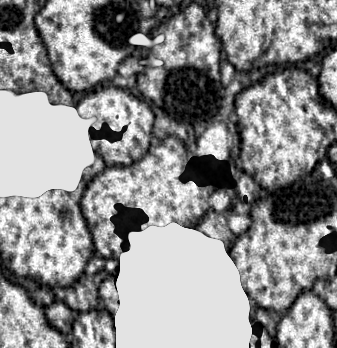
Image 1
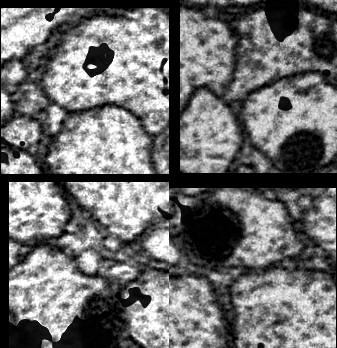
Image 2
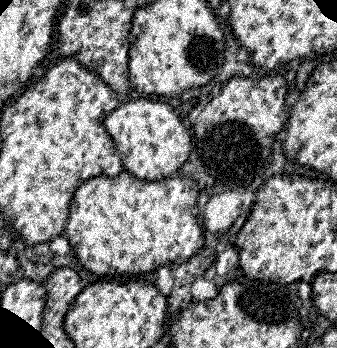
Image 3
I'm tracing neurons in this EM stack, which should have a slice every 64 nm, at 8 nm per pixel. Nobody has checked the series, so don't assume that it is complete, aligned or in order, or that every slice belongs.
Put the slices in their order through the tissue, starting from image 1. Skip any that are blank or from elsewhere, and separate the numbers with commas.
1, 2, 3

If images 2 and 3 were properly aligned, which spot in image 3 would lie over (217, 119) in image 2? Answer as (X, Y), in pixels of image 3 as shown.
(136, 117)

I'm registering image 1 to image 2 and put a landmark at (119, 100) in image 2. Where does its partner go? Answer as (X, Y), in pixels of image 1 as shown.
(75, 202)

